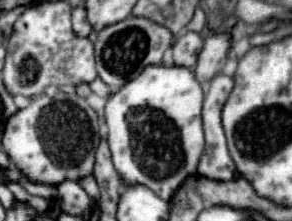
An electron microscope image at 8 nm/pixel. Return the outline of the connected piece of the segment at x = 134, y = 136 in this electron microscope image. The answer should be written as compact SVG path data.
M147 67L139 77L131 79L107 101L105 123L109 127L109 149L113 165L125 185L145 185L155 191L161 199L169 201L179 185L197 173L199 157L203 155L203 125L201 125L201 101L203 89L195 81L195 75L187 67Z

